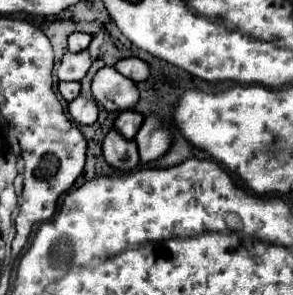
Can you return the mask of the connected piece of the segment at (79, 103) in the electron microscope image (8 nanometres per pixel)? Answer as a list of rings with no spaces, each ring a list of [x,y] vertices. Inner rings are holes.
[[[80,95],[74,101],[70,101],[68,113],[72,115],[72,119],[76,123],[80,123],[80,125],[92,125],[98,119],[98,105],[92,99],[84,99]]]

